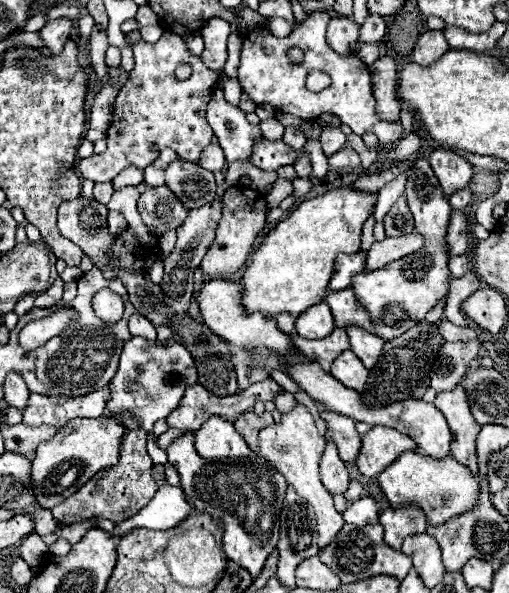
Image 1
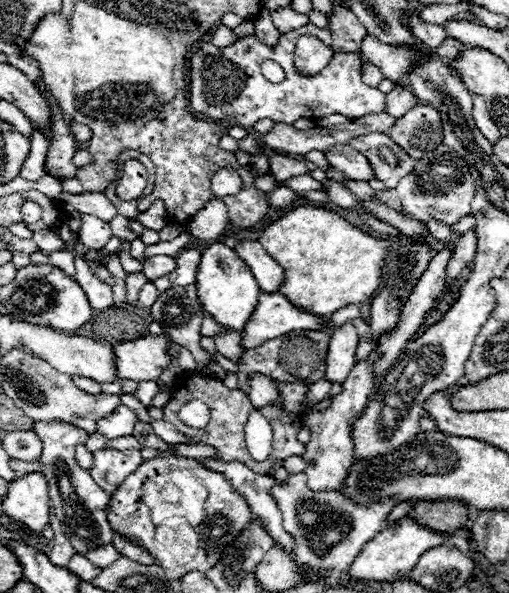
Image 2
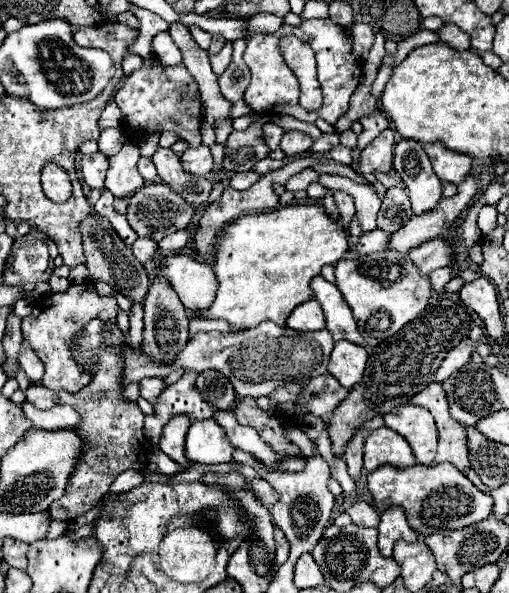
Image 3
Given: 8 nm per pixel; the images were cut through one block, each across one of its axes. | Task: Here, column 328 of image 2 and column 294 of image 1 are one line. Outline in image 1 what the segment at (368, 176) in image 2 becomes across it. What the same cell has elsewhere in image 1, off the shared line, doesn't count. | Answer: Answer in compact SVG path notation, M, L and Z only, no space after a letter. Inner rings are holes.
M258 140L252 150L252 164L262 170L278 170L282 166L292 166L300 158L300 152L283 142L283 140Z

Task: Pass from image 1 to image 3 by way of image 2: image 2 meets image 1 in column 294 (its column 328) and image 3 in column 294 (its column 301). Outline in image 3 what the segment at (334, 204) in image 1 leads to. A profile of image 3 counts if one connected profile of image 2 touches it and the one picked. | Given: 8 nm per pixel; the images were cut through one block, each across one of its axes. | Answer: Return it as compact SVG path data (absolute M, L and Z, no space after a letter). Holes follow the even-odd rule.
M288 206L270 214L252 214L232 222L216 238L216 262L212 264L218 290L210 308L196 312L196 318L206 320L226 320L232 326L232 332L244 332L256 328L264 320L272 320L278 326L284 326L290 312L312 298L310 280L320 274L324 264L336 264L342 254L348 250L348 232L330 220L322 206Z

